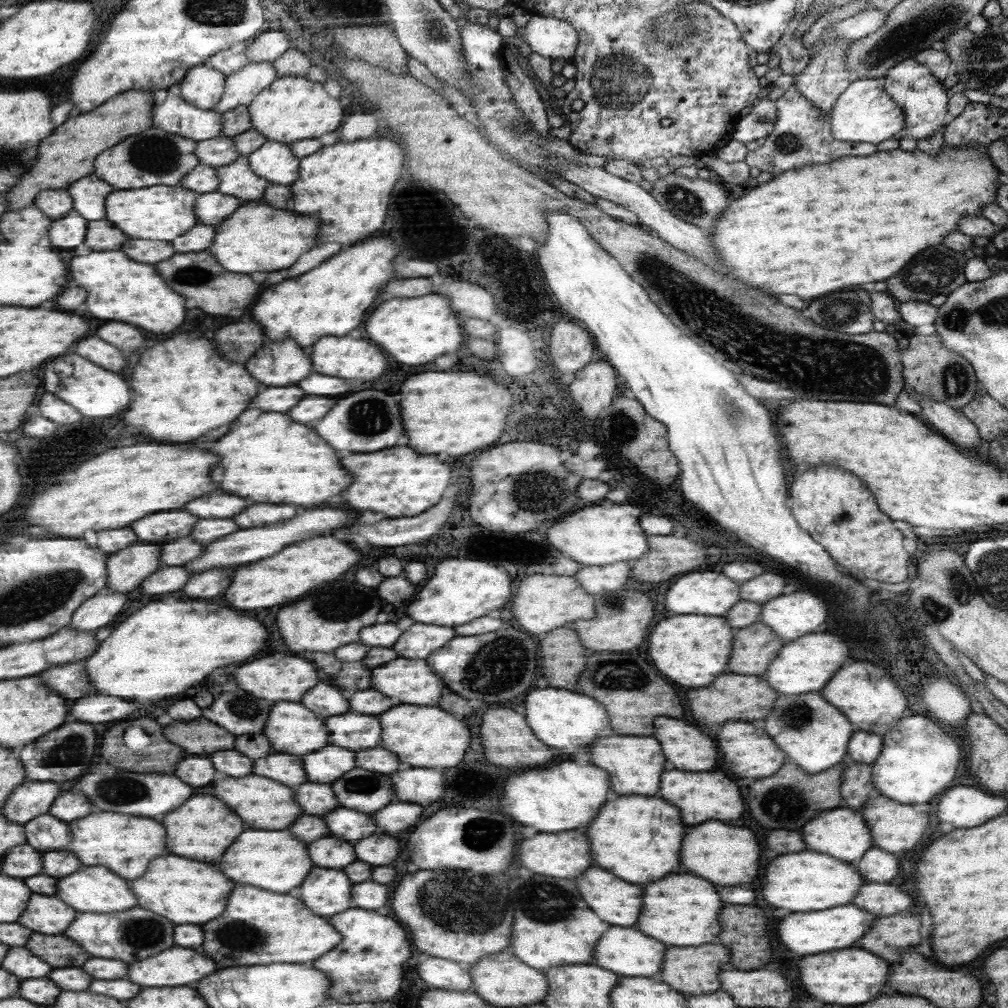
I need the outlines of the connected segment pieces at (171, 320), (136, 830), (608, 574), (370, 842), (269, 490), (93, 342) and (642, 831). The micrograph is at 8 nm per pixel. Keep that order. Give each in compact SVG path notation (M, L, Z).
M120 250L74 256L72 274L74 280L88 290L88 312L96 318L136 324L156 334L172 332L186 318L186 298L176 294L152 264L128 260L128 256Z
M95 810L92 816L86 816L84 820L74 820L72 828L76 828L76 848L72 848L72 852L76 852L84 864L112 868L112 872L120 872L120 876L128 876L128 880L142 878L150 860L168 852L164 842L166 830L152 818Z
M614 563L608 566L586 566L574 575L590 594L598 595L610 590L624 590L624 584L630 578L630 566Z
M370 836L368 840L360 840L353 846L356 858L362 862L366 861L373 867L392 866L400 852L398 840L392 836Z
M264 412L248 426L234 424L232 432L212 446L212 452L224 456L216 468L220 488L256 502L316 506L338 496L354 478L342 468L338 454L324 438L280 412Z
M98 336L82 340L76 346L76 352L80 352L80 356L88 356L88 360L96 360L96 364L104 364L104 368L112 368L112 372L122 372L126 366L124 354Z
M620 796L612 800L600 820L588 828L592 836L592 848L596 848L596 866L632 880L632 884L650 884L674 872L680 866L680 848L686 826L680 818L680 810L662 798L648 796Z

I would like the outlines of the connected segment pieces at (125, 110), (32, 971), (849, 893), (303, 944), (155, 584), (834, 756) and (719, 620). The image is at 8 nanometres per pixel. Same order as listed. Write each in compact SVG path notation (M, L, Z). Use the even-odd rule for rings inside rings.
M132 90L126 92L126 96L116 96L116 100L108 100L108 104L102 104L102 108L66 120L60 128L56 128L56 136L52 136L52 140L44 140L44 148L40 148L40 164L36 164L36 168L32 168L32 172L28 172L24 180L20 180L20 188L6 193L12 202L10 208L26 208L34 204L40 191L67 189L72 182L90 176L94 172L94 160L100 152L153 126L152 106L154 96L150 92Z
M12 948L4 962L4 968L8 968L10 972L16 972L16 976L20 976L24 980L26 978L44 978L52 970L52 966L48 962L34 956L26 948Z
M796 852L770 860L764 866L760 896L776 908L788 908L792 912L826 910L834 906L850 904L862 888L862 876L856 866L842 862L823 852Z
M236 886L228 912L224 912L220 920L202 926L204 932L208 932L208 944L204 944L202 950L208 952L212 960L220 960L220 968L284 962L300 964L330 952L342 940L340 932L326 920L327 917L306 908L298 895L288 894L274 894L256 886Z
M161 566L140 584L146 594L168 594L187 585L190 572L184 566Z
M802 694L780 696L780 704L776 704L776 712L764 718L764 728L780 740L780 746L788 756L788 761L800 765L809 773L819 773L835 764L847 760L847 751L852 739L854 724L840 712L839 708L826 702L820 694ZM810 710L810 716L808 716Z
M701 614L672 616L656 624L652 640L648 640L648 652L652 664L656 664L656 668L668 676L668 680L672 678L676 684L686 688L700 688L712 684L718 674L726 672L734 638L734 628L724 617Z

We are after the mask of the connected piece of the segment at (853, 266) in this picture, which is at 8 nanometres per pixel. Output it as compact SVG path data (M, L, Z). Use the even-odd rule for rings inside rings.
M942 146L936 156L898 147L870 156L844 157L836 164L806 165L786 171L784 176L773 176L768 184L732 200L728 212L714 226L712 242L736 280L770 296L796 294L812 300L852 284L875 284L894 276L914 254L942 244L967 214L977 214L983 206L994 204L999 179L1001 183L1006 180L982 147Z

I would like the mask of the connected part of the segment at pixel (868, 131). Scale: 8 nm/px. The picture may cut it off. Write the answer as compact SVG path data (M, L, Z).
M860 79L850 83L850 86L838 97L831 114L832 136L836 140L852 143L873 143L878 145L891 139L905 129L907 122L905 110L894 100L891 94L876 79Z

